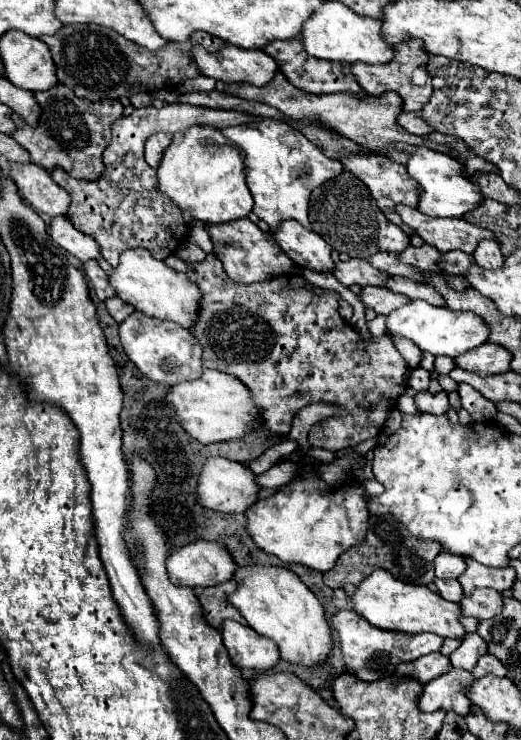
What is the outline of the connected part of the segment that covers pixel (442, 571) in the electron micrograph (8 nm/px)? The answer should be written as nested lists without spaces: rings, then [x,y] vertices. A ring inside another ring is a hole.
[[[442,551],[434,559],[434,567],[436,567],[436,577],[458,579],[466,569],[466,559],[462,559],[460,555],[450,555],[448,551]]]

